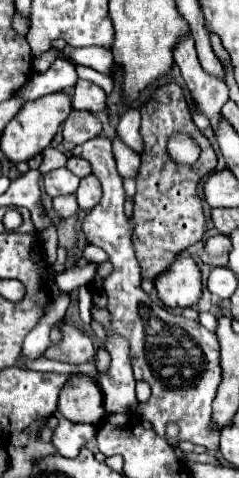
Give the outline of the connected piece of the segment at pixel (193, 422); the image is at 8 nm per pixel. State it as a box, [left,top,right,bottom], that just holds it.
[71,136,221,450]

